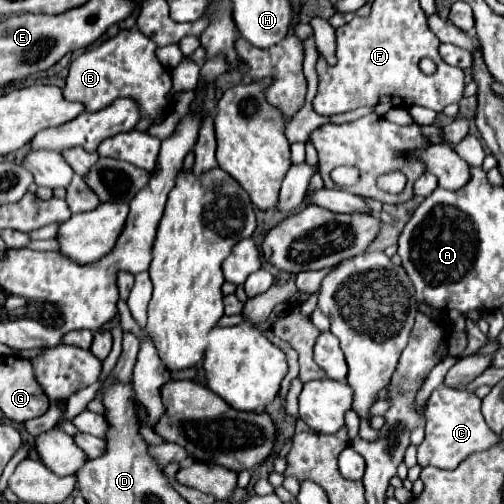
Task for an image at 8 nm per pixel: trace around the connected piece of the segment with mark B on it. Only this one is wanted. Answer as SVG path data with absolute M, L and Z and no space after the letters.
M137 29L120 30L116 36L86 50L70 64L64 98L84 102L86 112L98 112L110 106L116 98L132 98L140 108L140 118L160 124L172 108L168 98L172 90L172 78L170 72L158 62L154 50L156 44Z

